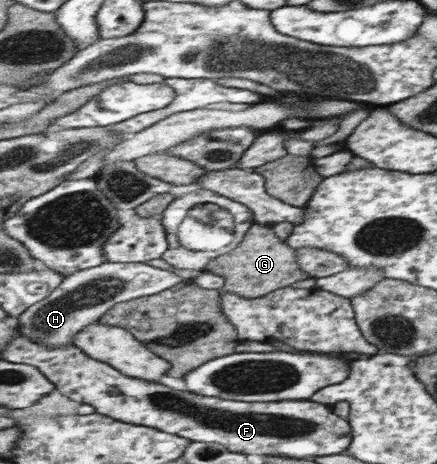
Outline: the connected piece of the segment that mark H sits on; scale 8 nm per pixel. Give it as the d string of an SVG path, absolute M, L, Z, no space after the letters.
M105 263L97 268L79 271L67 276L60 287L44 301L29 307L19 318L22 333L41 345L53 349L73 345L83 329L95 324L117 304L140 300L141 297L157 296L188 283L186 279L167 269L157 269L147 263Z

